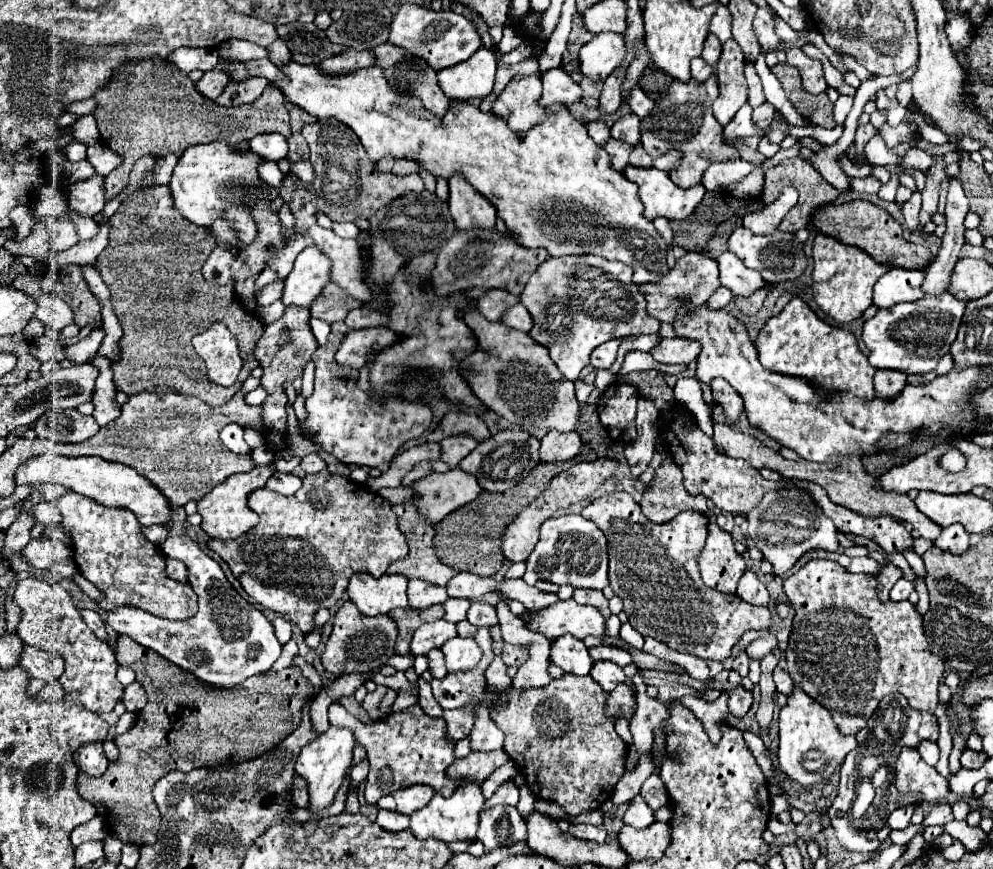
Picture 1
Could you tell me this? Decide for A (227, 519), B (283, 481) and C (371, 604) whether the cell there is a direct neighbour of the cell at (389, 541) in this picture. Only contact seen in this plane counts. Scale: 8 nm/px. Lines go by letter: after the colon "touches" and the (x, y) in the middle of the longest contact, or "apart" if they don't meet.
A: touches (252, 510)
B: touches (283, 494)
C: touches (365, 573)

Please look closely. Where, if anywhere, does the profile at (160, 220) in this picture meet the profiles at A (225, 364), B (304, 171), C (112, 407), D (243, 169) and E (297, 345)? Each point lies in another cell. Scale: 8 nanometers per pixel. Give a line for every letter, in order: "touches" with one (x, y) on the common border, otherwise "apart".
A: touches (204, 362)
B: apart
C: touches (112, 377)
D: touches (182, 213)
E: touches (256, 345)

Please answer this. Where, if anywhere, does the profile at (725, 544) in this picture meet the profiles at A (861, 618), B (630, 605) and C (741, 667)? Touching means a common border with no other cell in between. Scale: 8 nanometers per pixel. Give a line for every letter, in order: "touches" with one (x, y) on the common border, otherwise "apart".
A: apart
B: touches (699, 568)
C: apart

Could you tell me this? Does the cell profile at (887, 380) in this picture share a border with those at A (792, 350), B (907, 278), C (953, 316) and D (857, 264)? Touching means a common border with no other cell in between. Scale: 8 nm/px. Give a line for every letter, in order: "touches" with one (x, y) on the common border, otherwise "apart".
A: touches (873, 384)
B: apart
C: touches (893, 369)
D: apart

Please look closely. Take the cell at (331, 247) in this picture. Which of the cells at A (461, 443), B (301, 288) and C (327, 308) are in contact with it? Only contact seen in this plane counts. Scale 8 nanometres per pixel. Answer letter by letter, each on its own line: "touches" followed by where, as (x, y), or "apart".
A: apart
B: touches (327, 257)
C: touches (347, 292)

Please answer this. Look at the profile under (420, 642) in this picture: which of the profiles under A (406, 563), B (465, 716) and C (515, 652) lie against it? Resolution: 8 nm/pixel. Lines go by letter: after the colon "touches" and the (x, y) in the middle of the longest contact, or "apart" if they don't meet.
A: apart
B: apart
C: apart

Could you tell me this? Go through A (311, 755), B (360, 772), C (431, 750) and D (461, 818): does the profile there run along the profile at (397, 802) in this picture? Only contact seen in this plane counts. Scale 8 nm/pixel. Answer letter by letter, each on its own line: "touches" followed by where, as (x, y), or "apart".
A: apart
B: apart
C: touches (405, 788)
D: touches (424, 805)

